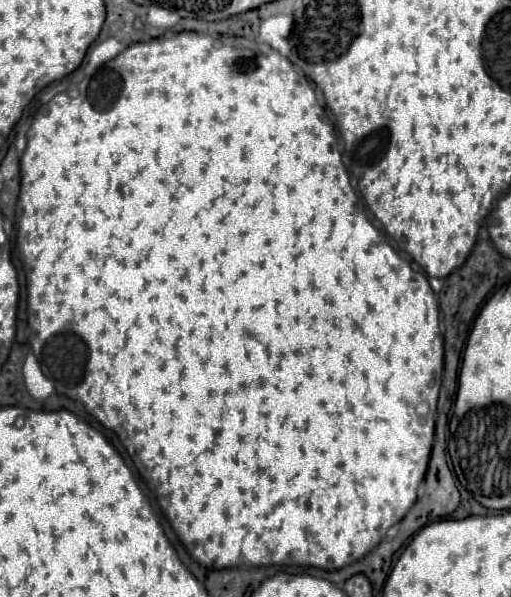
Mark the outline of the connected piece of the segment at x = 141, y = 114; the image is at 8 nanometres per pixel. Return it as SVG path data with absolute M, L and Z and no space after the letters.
M180 31L180 33L174 33L174 35L172 35L172 37L156 37L156 39L152 39L152 41L146 41L146 43L132 43L132 45L130 45L130 47L128 47L128 49L124 49L124 51L122 51L122 53L118 53L118 55L116 55L116 57L114 57L114 59L110 59L110 61L108 61L108 63L104 63L104 65L102 65L102 69L100 69L100 71L98 71L98 75L96 75L96 77L92 77L92 79L90 79L90 83L88 83L88 87L86 87L86 83L78 83L78 85L76 85L76 87L74 87L74 89L76 89L76 91L74 91L74 93L76 93L76 95L74 95L74 97L72 97L72 95L68 95L68 93L58 93L58 95L56 95L56 97L52 97L52 101L50 101L50 103L46 103L46 105L42 105L42 109L40 109L40 111L38 111L38 113L36 113L36 117L34 117L34 121L32 121L32 125L30 125L30 129L28 129L28 133L26 133L26 139L28 139L28 143L26 143L26 149L24 149L24 153L22 153L22 157L20 157L20 175L22 175L22 179L20 179L20 193L19 193L19 195L20 195L20 196L19 196L19 197L18 197L18 203L17 203L17 208L16 208L16 227L17 227L17 237L16 237L16 241L17 241L17 245L18 245L18 251L20 251L20 259L22 259L22 264L23 264L23 266L24 266L24 268L25 268L25 270L26 270L26 281L27 281L27 284L28 284L28 296L27 296L27 306L28 306L28 307L27 307L27 315L28 315L28 327L30 327L30 347L31 347L31 350L32 350L32 351L34 351L34 355L36 355L36 359L38 359L38 363L40 363L40 367L42 367L42 371L44 371L44 375L46 375L46 377L48 377L48 379L50 379L50 381L52 381L52 383L54 383L54 387L56 387L56 391L58 391L58 393L60 393L60 395L66 395L66 397L70 397L70 399L76 399L76 401L80 401L80 403L82 403L82 405L84 405L84 407L86 407L86 411L88 411L88 413L90 413L90 415L94 415L94 417L96 417L96 419L98 419L98 421L100 421L100 423L102 423L102 425L104 425L104 427L108 427L108 429L112 429L112 431L114 431L114 432L116 432L116 433L117 433L117 434L118 434L118 435L120 435L120 436L122 436L122 442L123 442L123 443L124 443L124 445L125 445L125 446L126 446L126 449L127 449L127 452L128 452L128 454L129 454L129 456L130 456L130 458L131 458L131 459L132 459L132 461L133 461L133 463L134 463L134 466L135 466L135 467L136 467L136 469L137 469L137 471L138 471L138 473L139 473L139 474L140 474L140 475L142 475L142 477L143 477L143 478L144 478L144 479L145 479L145 480L146 480L146 482L147 482L147 484L148 484L148 486L149 486L149 488L150 488L150 489L152 489L152 493L154 493L154 495L156 495L156 499L158 499L158 503L160 503L160 507L162 507L162 511L164 511L164 513L166 513L166 517L168 517L168 521L170 521L170 525L172 525L172 529L174 529L174 531L176 531L176 535L178 535L178 537L180 537L180 541L182 541L182 543L184 543L184 547L186 547L186 549L188 549L188 553L190 553L190 555L192 555L192 557L194 557L194 559L196 559L196 561L198 561L198 563L200 563L200 565L208 565L208 569L226 569L226 567L236 567L236 565L250 565L250 567L258 567L258 565L310 565L310 567L320 567L320 569L328 569L328 571L334 571L334 569L340 569L340 567L344 567L344 565L350 565L350 563L354 563L354 561L358 561L358 559L362 559L362 557L364 557L364 555L366 555L366 553L368 553L368 551L372 551L372 549L374 549L374 547L376 547L376 545L378 545L378 543L380 543L380 541L382 541L382 537L384 537L384 535L386 535L386 529L390 529L390 527L392 527L392 525L394 525L394 523L398 523L398 521L400 521L400 519L402 519L402 517L404 517L404 515L406 515L406 513L408 513L408 509L410 509L410 507L412 507L412 505L414 505L414 501L416 501L416 495L418 495L418 487L420 487L420 483L422 483L422 481L424 481L424 475L426 475L426 469L428 469L428 459L430 459L430 449L432 449L432 441L434 441L434 431L435 431L435 414L434 414L434 413L435 413L435 412L436 412L436 408L437 408L437 402L438 402L438 397L439 397L439 390L440 390L440 385L441 385L441 375L442 375L442 371L443 371L443 364L444 364L444 343L443 343L443 338L442 338L442 334L441 334L441 332L440 332L440 327L438 327L438 301L436 301L436 297L434 297L434 293L432 293L432 287L430 287L430 283L428 283L428 279L426 279L426 275L424 275L424 273L416 273L416 271L413 271L413 269L412 269L412 267L410 267L410 263L408 263L408 261L406 261L406 260L404 260L404 259L400 259L400 255L398 255L398 253L397 253L397 252L396 252L396 251L395 251L395 250L394 250L394 249L392 249L392 247L390 247L390 245L388 245L388 241L386 241L386 237L384 237L384 235L380 235L380 233L378 233L378 231L376 231L376 227L374 227L374 225L372 225L372 223L370 223L370 221L368 221L368 217L366 217L366 211L364 211L364 205L362 205L362 201L360 201L360 199L358 199L358 195L356 195L356 193L354 193L354 189L353 189L353 187L352 187L352 185L351 185L351 184L350 184L350 177L349 177L349 174L348 174L348 172L347 172L347 169L346 169L346 167L345 167L345 165L344 165L344 163L342 163L342 155L341 155L341 152L340 152L340 150L341 150L341 147L344 147L344 145L343 145L343 144L344 144L344 143L343 143L343 141L342 141L342 138L341 138L341 136L340 136L340 134L339 134L339 132L338 132L338 130L337 130L337 126L336 126L336 121L335 121L335 119L334 119L334 116L333 116L333 115L332 115L332 113L331 113L331 111L330 111L330 109L328 109L328 107L327 107L327 105L326 105L326 102L325 102L325 99L324 99L324 96L323 96L323 93L322 93L322 91L320 91L320 89L318 89L318 88L317 88L317 87L316 87L316 85L315 85L315 84L314 84L314 83L313 83L313 81L312 81L312 80L311 80L311 79L309 79L309 78L308 78L308 77L306 77L306 75L304 75L304 71L302 71L302 69L300 69L300 65L292 65L292 63L290 63L290 61L288 61L288 59L286 59L286 57L284 57L284 55L280 55L280 53L278 53L278 51L276 51L276 49L272 49L272 47L270 47L270 45L264 45L264 43L258 43L258 41L254 41L254 39L246 39L246 37L228 37L228 39L230 39L230 41L226 41L226 43L222 43L222 41L218 41L218 39L214 39L214 37L210 37L210 35L200 35L200 33L194 33L194 31Z

